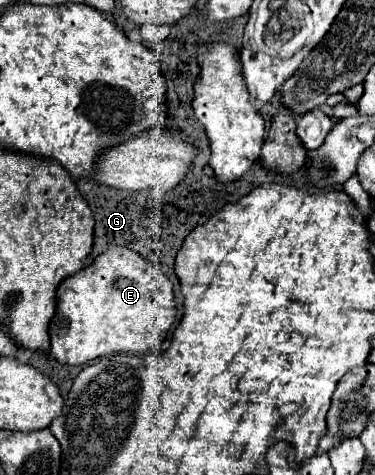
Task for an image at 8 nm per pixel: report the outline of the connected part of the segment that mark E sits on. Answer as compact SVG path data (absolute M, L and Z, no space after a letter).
M110 247L92 265L68 277L58 287L58 309L50 323L50 353L66 365L84 365L92 359L114 353L144 353L164 343L166 333L176 317L176 301L170 279L126 247Z

